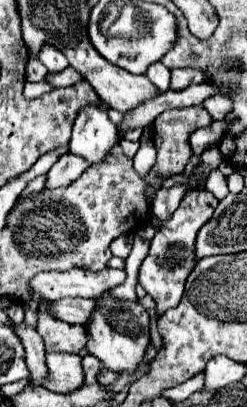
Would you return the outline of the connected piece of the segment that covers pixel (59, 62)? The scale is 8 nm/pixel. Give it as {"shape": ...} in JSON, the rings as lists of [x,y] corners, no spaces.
{"shape":[[[51,44],[41,46],[41,50],[39,50],[39,54],[37,54],[37,60],[39,60],[41,64],[45,64],[49,72],[59,72],[59,70],[67,68],[67,58],[65,58],[65,54],[63,54],[61,50],[57,50],[55,46],[51,46]]]}

